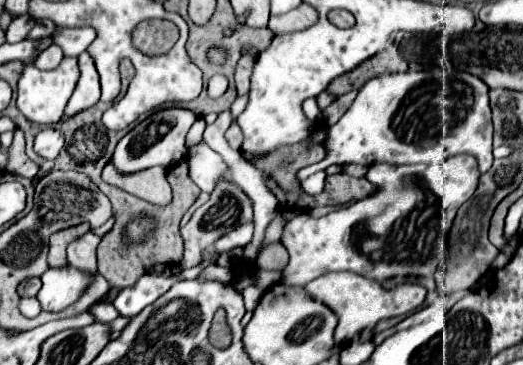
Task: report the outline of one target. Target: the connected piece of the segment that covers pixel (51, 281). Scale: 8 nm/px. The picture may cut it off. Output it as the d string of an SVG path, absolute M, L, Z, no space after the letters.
M63 267L63 269L47 269L41 281L43 287L37 293L41 309L57 313L81 297L91 277L75 267Z

